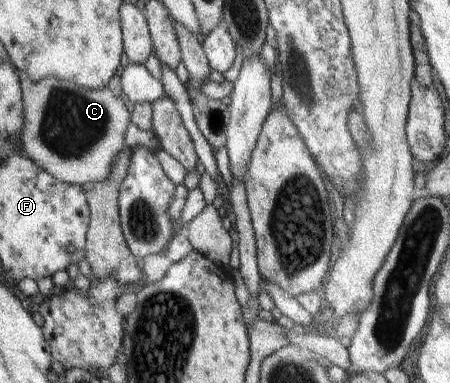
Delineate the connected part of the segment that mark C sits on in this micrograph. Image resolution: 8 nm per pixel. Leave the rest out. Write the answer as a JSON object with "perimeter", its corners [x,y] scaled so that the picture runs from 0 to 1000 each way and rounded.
{"perimeter":[[[40,188],[44,201],[49,264],[53,279],[53,326],[49,342],[40,347],[36,384],[67,410],[84,436],[107,446],[111,457],[176,486],[191,478],[213,478],[231,473],[244,462],[242,439],[249,415],[280,379],[276,355],[284,321],[289,321],[287,269],[276,253],[253,248],[238,227],[224,235],[184,230],[151,209],[131,209],[122,201],[76,214],[58,191]]]}

